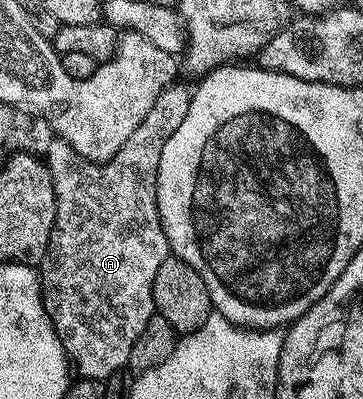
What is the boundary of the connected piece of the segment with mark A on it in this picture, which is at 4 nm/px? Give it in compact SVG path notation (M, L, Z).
M172 84L157 96L157 104L149 108L149 116L141 120L137 132L125 140L121 152L107 162L85 160L68 142L52 140L45 151L47 171L53 180L55 219L47 254L38 267L43 307L55 325L61 344L67 349L74 369L84 378L106 380L127 366L129 352L145 324L155 315L153 276L169 256L167 237L157 212L157 168L161 164L161 148L165 140L177 132L185 112L189 112L192 87Z

